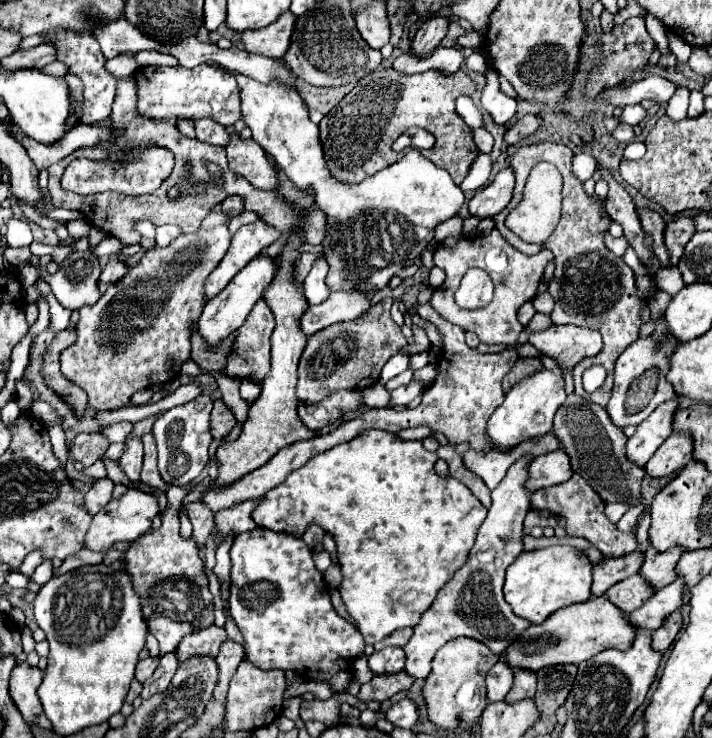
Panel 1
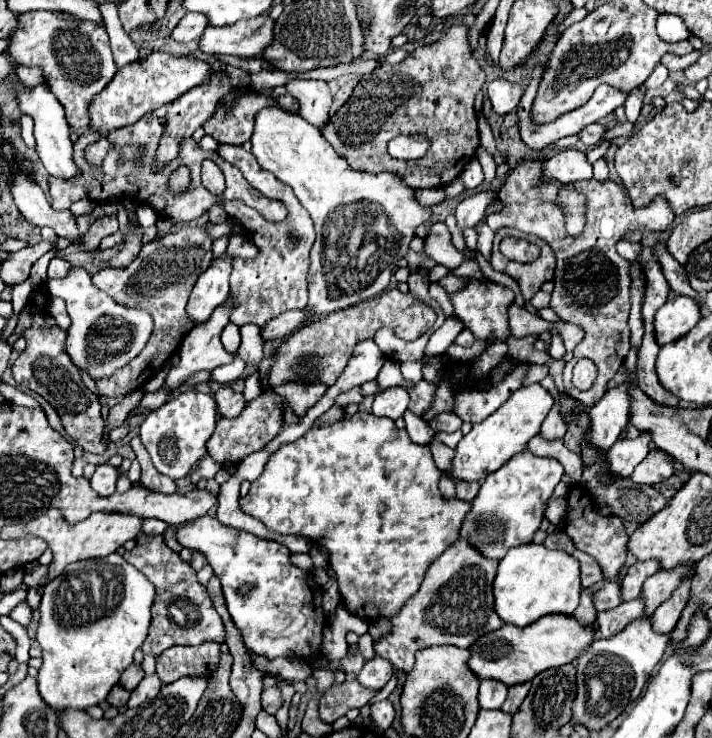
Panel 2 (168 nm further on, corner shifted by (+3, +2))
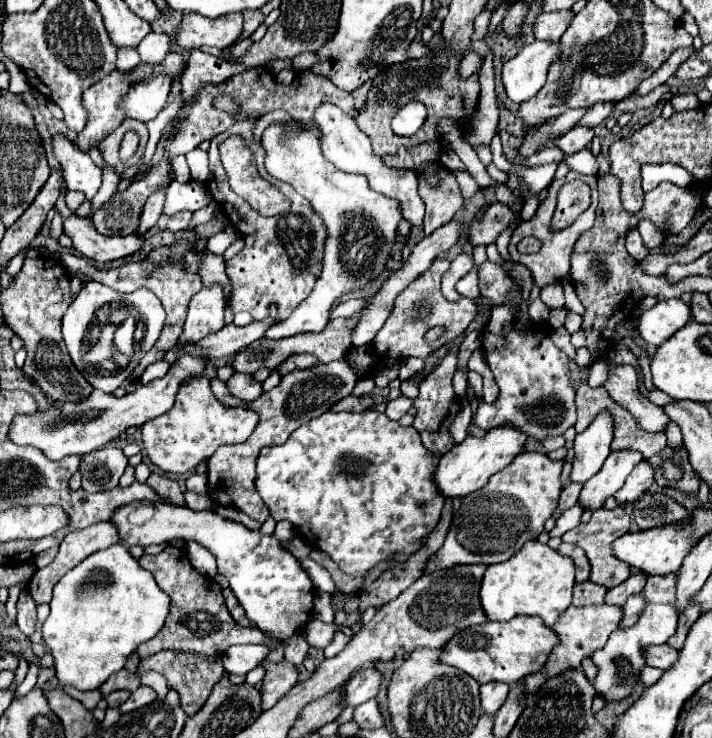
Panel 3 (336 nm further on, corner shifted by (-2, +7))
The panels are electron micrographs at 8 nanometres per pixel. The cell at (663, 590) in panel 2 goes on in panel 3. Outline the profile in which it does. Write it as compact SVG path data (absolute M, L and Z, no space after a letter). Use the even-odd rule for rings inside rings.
M642 593L630 595L628 601L626 601L626 605L624 605L624 613L626 613L626 617L622 619L622 627L630 627L630 625L634 625L634 623L638 621L640 613L644 611L644 607L646 607L648 603L650 603L650 601L648 601Z

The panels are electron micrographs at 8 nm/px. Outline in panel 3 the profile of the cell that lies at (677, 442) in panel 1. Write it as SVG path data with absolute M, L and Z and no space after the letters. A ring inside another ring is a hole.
M640 461L634 467L634 471L628 475L628 479L620 487L620 491L614 495L620 501L620 505L634 503L644 491L648 491L650 485L654 483L654 473L656 473L656 469L648 461Z

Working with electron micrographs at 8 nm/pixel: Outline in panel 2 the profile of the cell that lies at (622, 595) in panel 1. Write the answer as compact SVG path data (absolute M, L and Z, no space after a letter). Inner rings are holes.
M607 582L603 588L593 592L593 606L597 612L601 610L611 610L621 604L621 594L619 594L619 584L617 582Z

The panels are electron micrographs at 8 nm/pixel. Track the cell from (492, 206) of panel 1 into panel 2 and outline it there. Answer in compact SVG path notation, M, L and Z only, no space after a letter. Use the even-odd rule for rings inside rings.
M479 192L475 196L469 196L465 200L461 200L461 204L457 206L455 218L457 218L457 226L463 228L475 228L481 218L485 216L485 210L489 204L495 202L495 194L493 192Z

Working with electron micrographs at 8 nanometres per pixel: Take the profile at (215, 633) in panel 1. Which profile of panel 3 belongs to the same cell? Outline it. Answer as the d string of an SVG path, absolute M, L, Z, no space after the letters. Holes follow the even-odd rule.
M162 651L162 653L156 653L148 659L142 659L138 673L148 671L148 669L162 673L168 681L168 687L178 689L178 693L182 695L182 709L186 711L186 715L194 715L204 705L206 697L210 695L212 685L224 675L224 665L222 665L220 655L208 655L206 657L206 655L182 653L182 651Z

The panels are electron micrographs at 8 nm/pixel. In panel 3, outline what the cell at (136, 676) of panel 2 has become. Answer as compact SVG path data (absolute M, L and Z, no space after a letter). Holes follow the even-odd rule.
M126 669L114 673L114 677L110 677L106 681L106 685L102 685L102 695L108 695L112 691L118 691L118 689L126 689L126 691L134 691L140 687L140 677L138 673L130 673Z

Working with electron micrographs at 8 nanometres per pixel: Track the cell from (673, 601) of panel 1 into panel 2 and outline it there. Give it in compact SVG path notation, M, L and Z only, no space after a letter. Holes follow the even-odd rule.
M631 600L631 602L623 602L621 606L613 608L613 610L605 610L597 614L597 630L601 638L611 638L617 632L621 632L629 622L633 622L635 618L645 618L643 614L643 602Z

